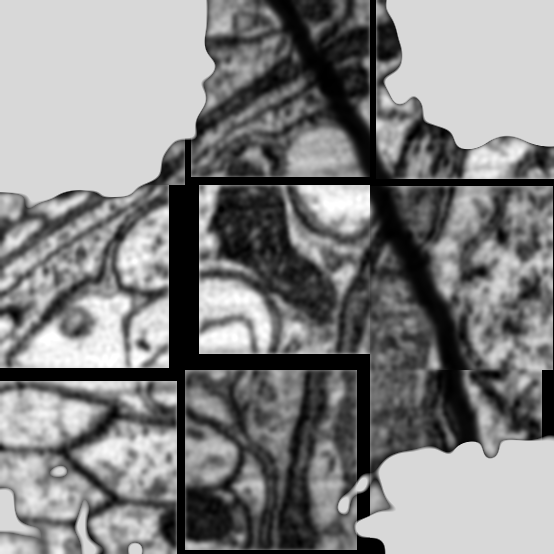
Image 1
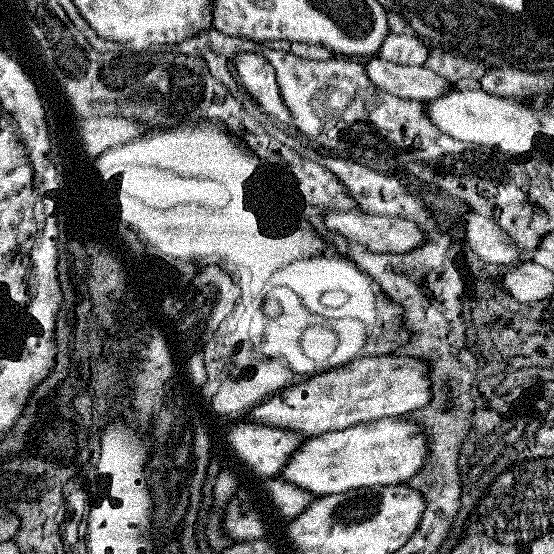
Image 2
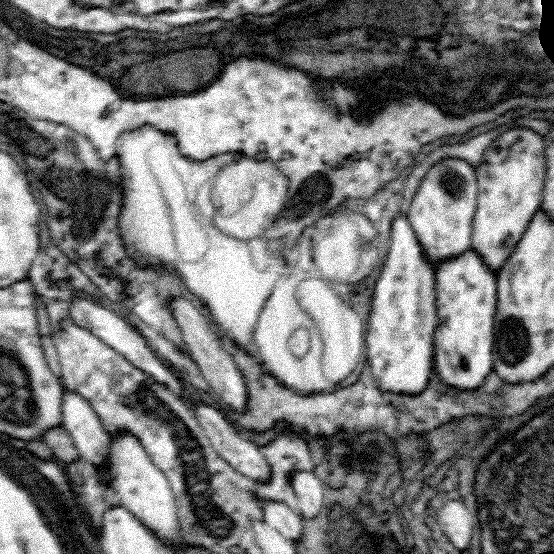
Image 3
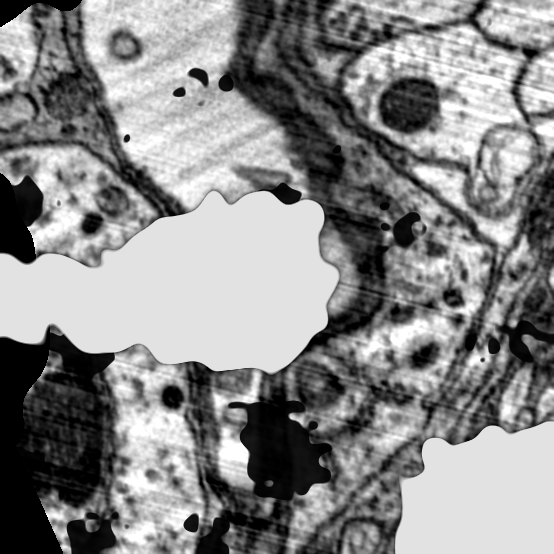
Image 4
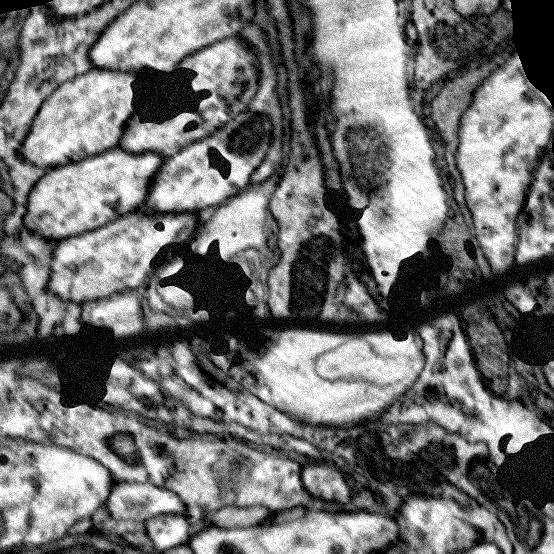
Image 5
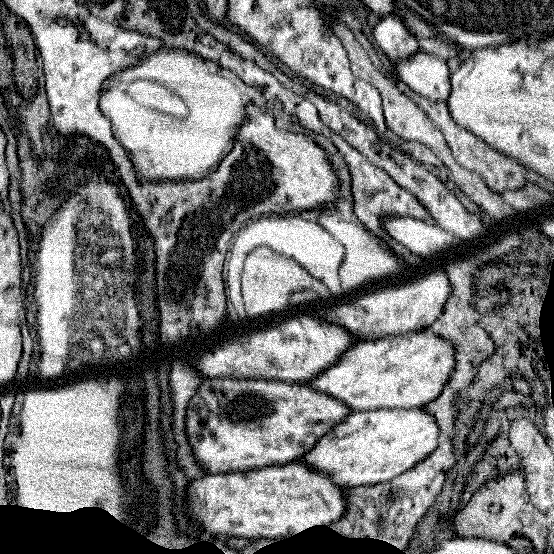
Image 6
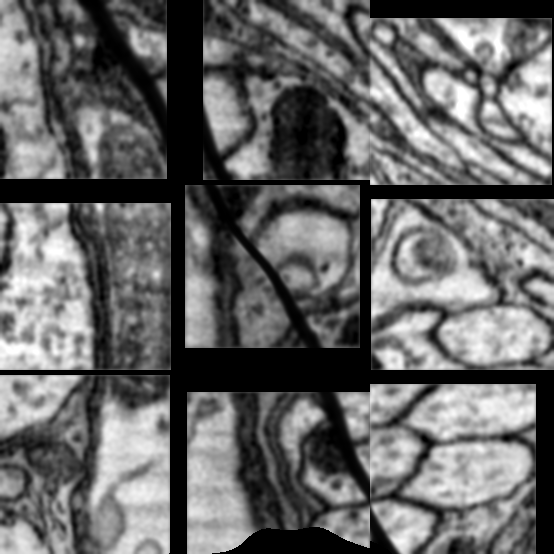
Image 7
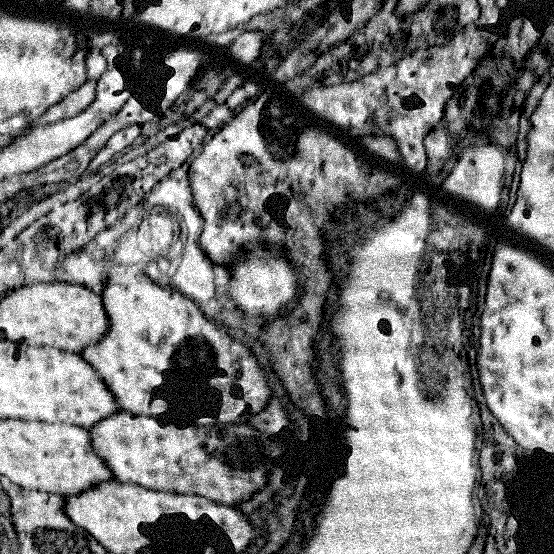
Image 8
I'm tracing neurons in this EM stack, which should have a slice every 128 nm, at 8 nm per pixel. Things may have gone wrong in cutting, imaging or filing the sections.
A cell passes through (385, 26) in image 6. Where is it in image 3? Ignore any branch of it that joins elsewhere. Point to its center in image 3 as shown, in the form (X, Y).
(65, 449)

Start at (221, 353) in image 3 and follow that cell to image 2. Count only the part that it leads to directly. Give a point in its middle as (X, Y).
(387, 235)

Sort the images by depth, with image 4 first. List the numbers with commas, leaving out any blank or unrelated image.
4, 8, 7, 1, 6, 5, 2, 3

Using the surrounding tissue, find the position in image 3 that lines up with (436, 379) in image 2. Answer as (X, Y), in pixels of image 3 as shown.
(401, 432)

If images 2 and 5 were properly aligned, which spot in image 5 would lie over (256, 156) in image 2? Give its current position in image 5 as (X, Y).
(286, 399)

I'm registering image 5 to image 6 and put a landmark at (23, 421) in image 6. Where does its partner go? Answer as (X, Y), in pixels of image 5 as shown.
(393, 44)

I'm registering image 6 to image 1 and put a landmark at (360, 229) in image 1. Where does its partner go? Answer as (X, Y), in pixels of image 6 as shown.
(154, 165)

